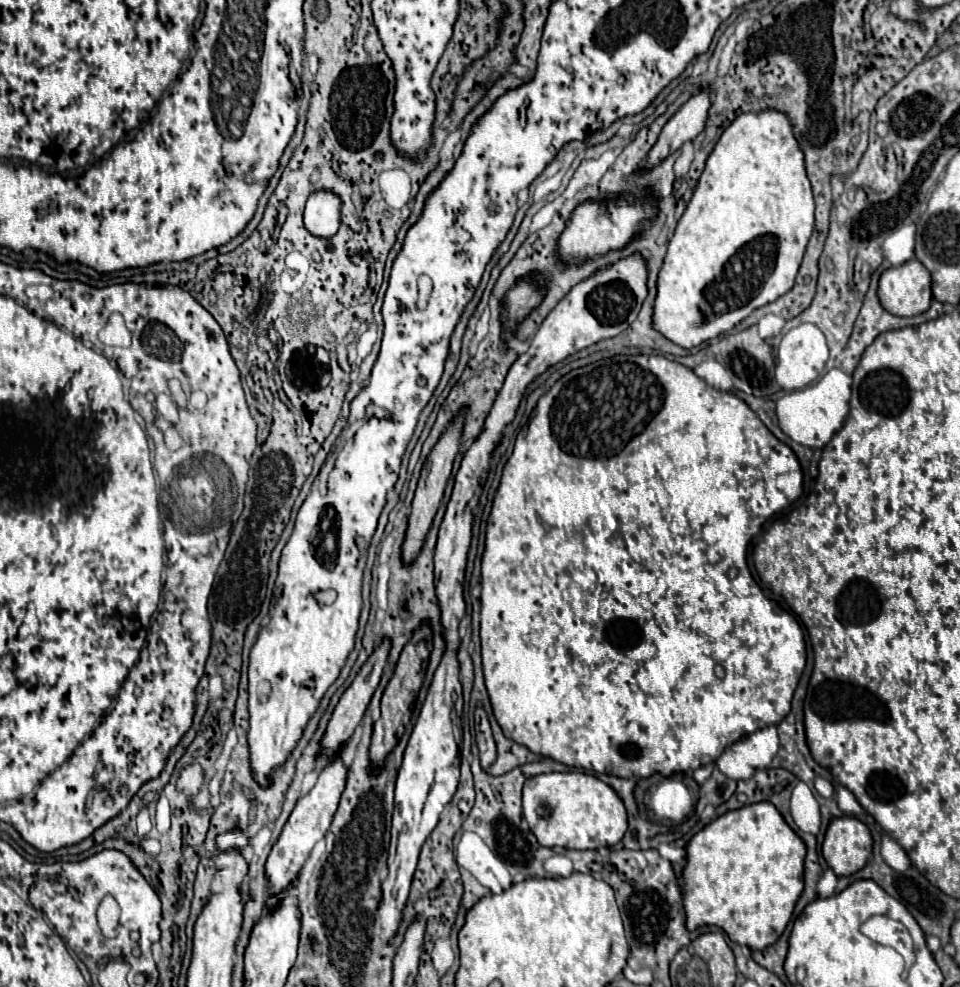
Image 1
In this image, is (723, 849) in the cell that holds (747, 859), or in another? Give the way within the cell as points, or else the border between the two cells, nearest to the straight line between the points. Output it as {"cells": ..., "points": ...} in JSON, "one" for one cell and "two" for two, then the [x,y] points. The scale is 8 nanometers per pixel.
{"cells":"one","points":[[726,846]]}

